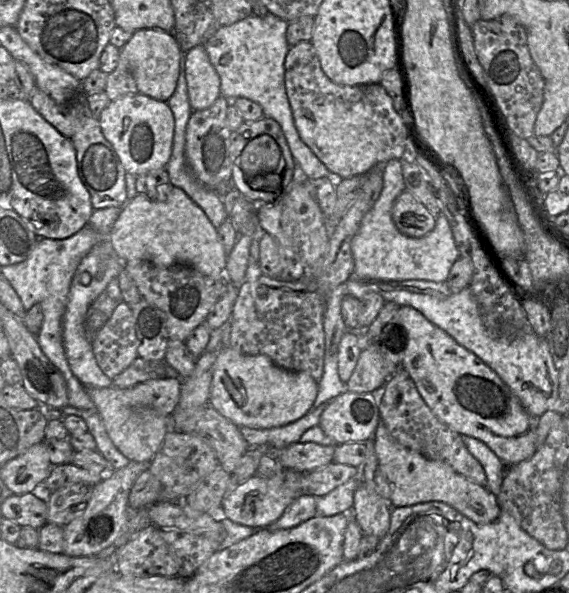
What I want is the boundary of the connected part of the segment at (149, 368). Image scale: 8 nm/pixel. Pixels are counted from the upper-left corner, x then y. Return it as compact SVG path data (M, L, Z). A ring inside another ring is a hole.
M138 356L130 366L112 381L115 386L126 389L148 380L169 377L176 378L177 375L174 369L168 367L164 359L160 361L149 361Z

